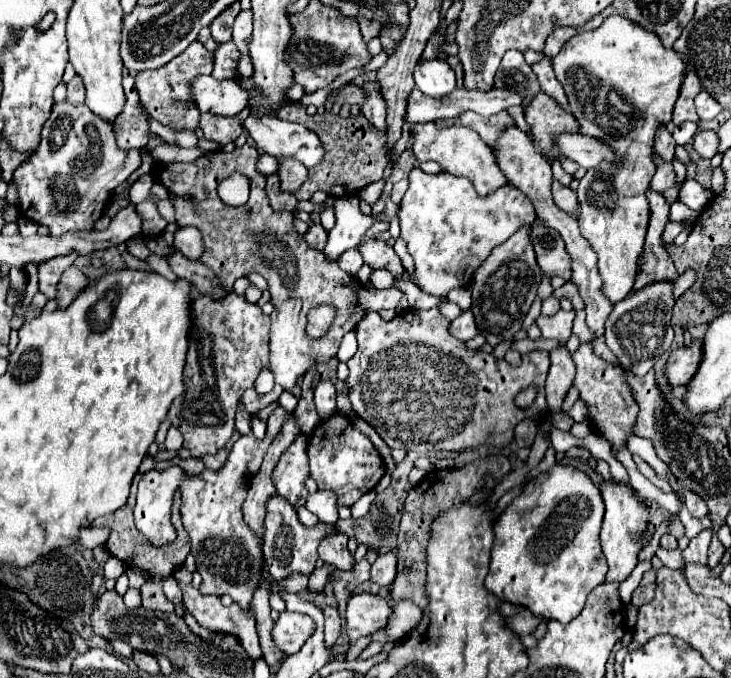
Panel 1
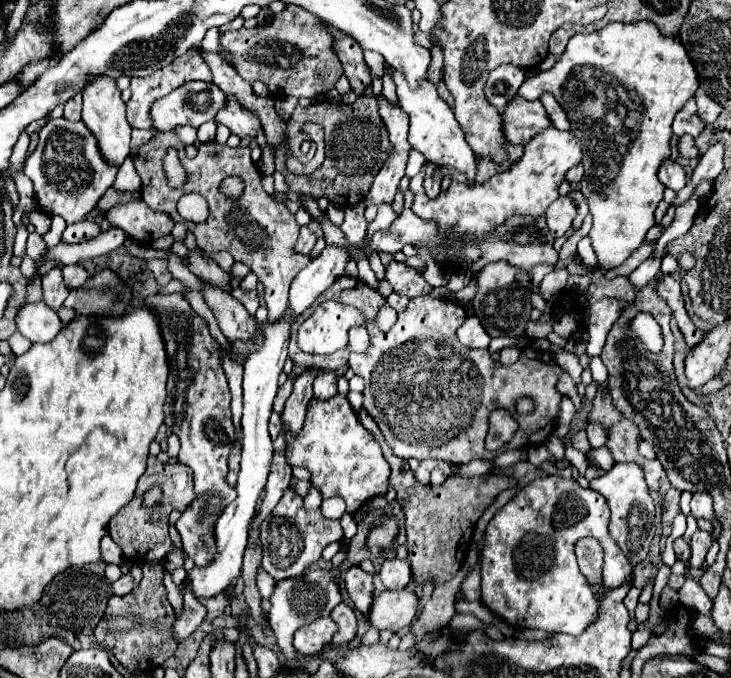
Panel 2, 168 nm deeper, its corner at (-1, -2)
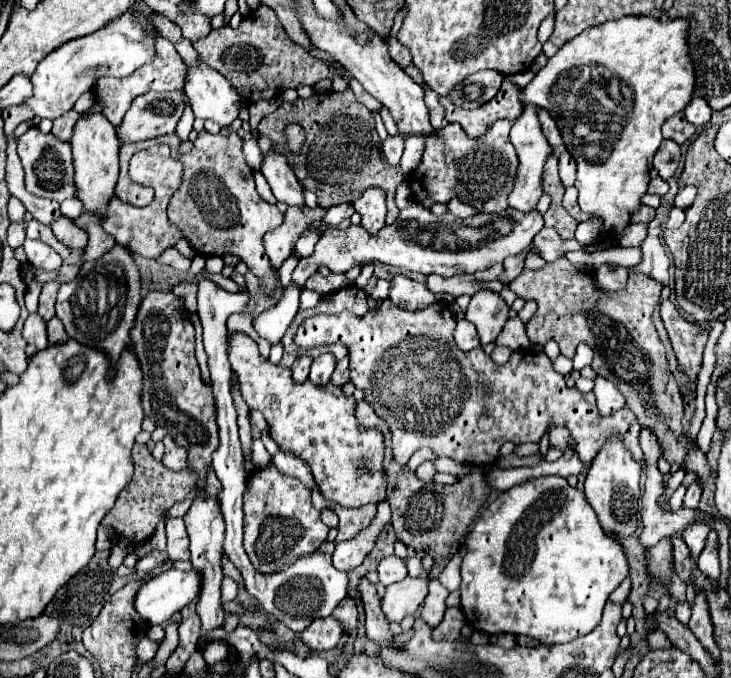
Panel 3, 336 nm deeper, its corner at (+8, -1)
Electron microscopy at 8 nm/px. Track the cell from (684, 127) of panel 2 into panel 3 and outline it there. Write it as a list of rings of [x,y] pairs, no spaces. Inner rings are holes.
[[[678,112],[676,116],[668,118],[662,126],[662,136],[670,138],[678,144],[684,144],[688,138],[692,138],[694,132],[696,132],[696,126],[688,124],[688,120],[684,120],[684,112]]]

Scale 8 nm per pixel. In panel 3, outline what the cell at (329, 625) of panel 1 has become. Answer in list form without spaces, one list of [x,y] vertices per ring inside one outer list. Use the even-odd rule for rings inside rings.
[[[344,598],[332,612],[332,616],[336,620],[340,620],[340,624],[344,624],[344,630],[350,632],[356,628],[358,624],[358,610],[356,610],[356,604],[352,598]]]

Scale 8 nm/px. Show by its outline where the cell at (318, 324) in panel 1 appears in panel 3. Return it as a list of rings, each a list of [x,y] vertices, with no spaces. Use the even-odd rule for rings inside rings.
[[[384,300],[378,308],[364,316],[356,316],[352,312],[310,316],[300,324],[294,344],[302,350],[310,350],[342,342],[348,348],[350,380],[356,388],[364,390],[364,400],[388,424],[392,434],[392,458],[402,466],[406,466],[408,458],[420,448],[430,448],[440,458],[452,458],[464,464],[496,464],[498,448],[504,442],[540,442],[542,436],[532,436],[532,430],[544,434],[548,426],[566,426],[576,440],[578,456],[586,464],[594,460],[596,452],[600,452],[600,448],[608,442],[608,436],[620,436],[622,444],[632,452],[632,458],[642,462],[644,454],[638,440],[642,426],[628,408],[622,408],[612,416],[602,416],[596,408],[594,392],[584,394],[576,386],[568,388],[564,376],[552,368],[552,362],[544,352],[518,350],[512,352],[510,360],[502,366],[494,364],[480,348],[460,352],[452,336],[454,328],[456,318],[446,302],[434,302],[420,312],[408,312],[392,304],[392,300]]]

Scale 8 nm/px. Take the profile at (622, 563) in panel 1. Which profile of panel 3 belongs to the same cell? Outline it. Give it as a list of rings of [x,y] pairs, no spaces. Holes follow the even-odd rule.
[[[618,438],[608,440],[608,444],[598,452],[592,460],[590,470],[586,474],[586,498],[594,512],[598,514],[598,522],[604,532],[612,532],[618,540],[628,538],[638,528],[640,518],[640,474],[642,468],[632,460],[632,454],[622,446]]]

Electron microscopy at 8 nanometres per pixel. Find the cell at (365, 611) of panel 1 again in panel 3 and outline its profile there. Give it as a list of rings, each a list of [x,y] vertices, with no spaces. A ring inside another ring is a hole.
[[[404,578],[386,588],[382,598],[382,612],[388,622],[400,622],[406,616],[412,616],[428,594],[426,578]]]

